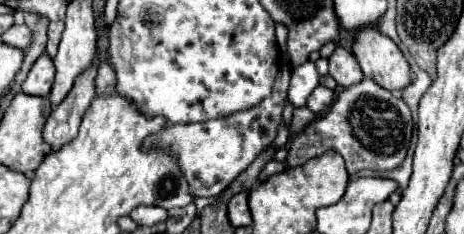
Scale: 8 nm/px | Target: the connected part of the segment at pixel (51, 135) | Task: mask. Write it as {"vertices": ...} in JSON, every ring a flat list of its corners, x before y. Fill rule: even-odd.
{"vertices":[[99,47,95,49,95,57,93,57,91,67,87,67,87,71,79,73,67,99,63,99,63,103,53,107,53,111,47,119,47,125,43,129,43,139,53,147,53,151,57,151,63,143,75,139,79,133,81,119,83,119,85,111,89,109,91,99,95,97,93,79,95,79,95,73,99,69,99,57,97,55,99,55]]}

